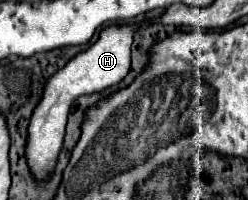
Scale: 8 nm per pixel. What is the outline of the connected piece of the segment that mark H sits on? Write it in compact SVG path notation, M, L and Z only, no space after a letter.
M129 23L129 25L111 25L105 27L99 39L79 55L75 55L63 69L59 69L45 85L43 97L33 109L29 127L27 127L27 145L25 145L25 159L35 181L47 181L57 165L57 157L63 149L65 139L65 125L71 103L93 91L103 91L107 87L117 85L129 73L129 57L131 57L131 43L135 33L143 27L143 23Z

